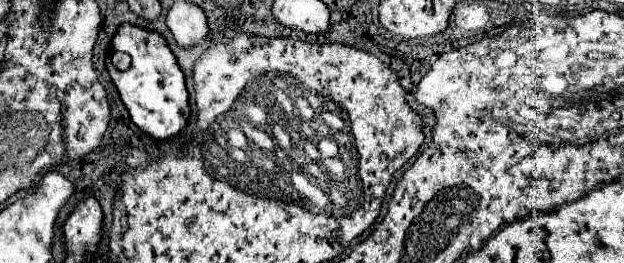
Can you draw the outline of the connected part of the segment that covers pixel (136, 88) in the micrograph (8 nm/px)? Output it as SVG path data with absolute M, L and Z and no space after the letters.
M121 25L113 37L111 47L113 51L131 55L131 67L127 71L119 71L111 59L107 59L107 71L121 95L121 101L129 109L131 121L155 141L165 141L179 135L187 127L191 115L189 93L185 87L185 75L179 69L177 59L167 47L165 39L157 31L147 31L135 25Z

